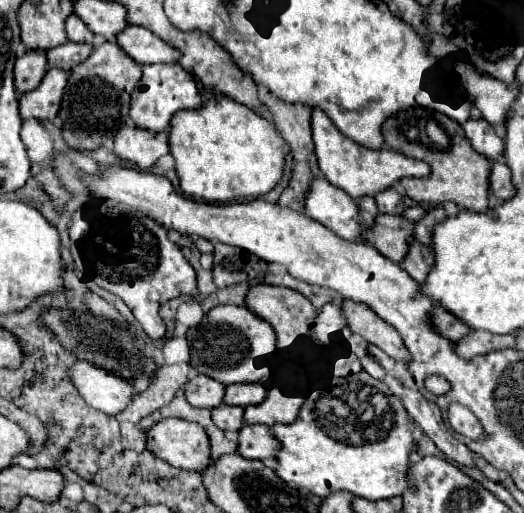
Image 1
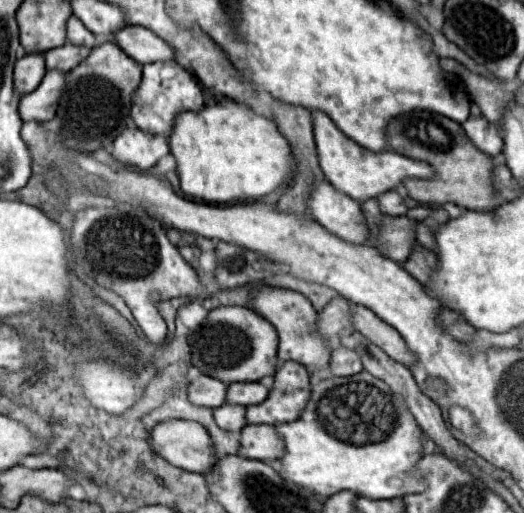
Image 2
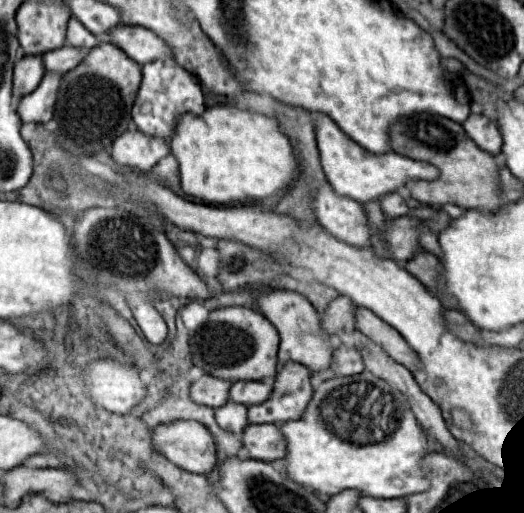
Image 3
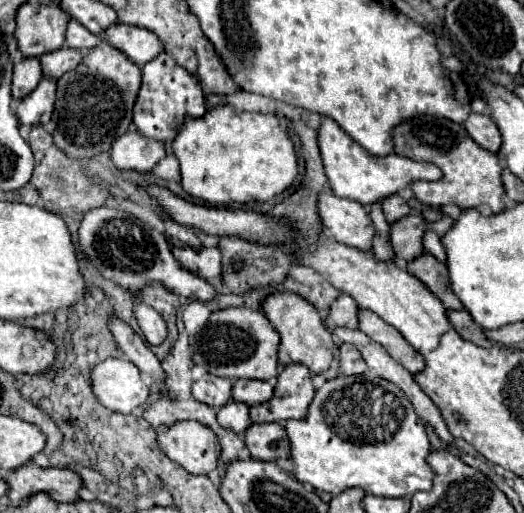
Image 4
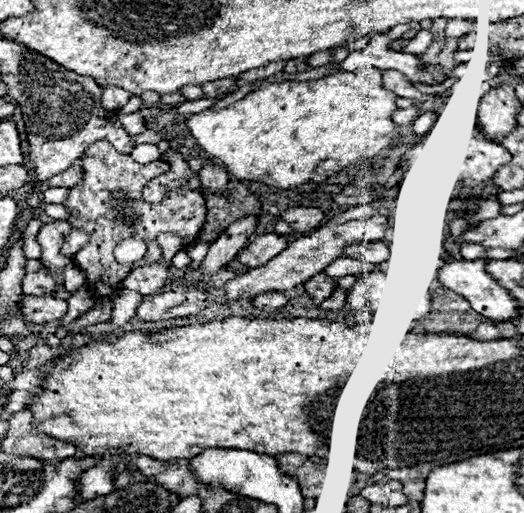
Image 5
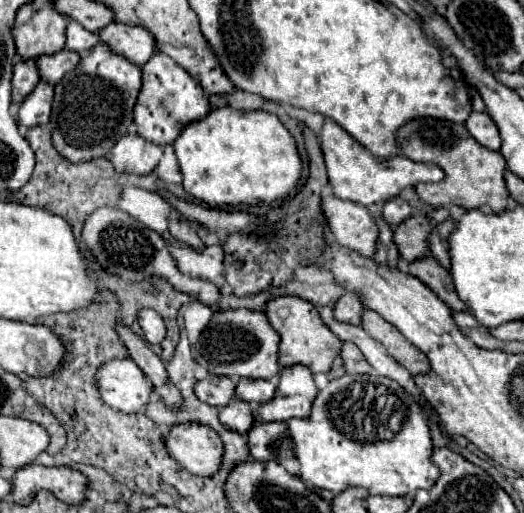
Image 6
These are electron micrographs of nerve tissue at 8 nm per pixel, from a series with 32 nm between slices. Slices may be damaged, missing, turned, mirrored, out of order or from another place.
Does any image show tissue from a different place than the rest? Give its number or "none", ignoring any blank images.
5

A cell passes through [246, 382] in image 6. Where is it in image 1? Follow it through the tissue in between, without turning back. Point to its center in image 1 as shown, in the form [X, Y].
[240, 395]

